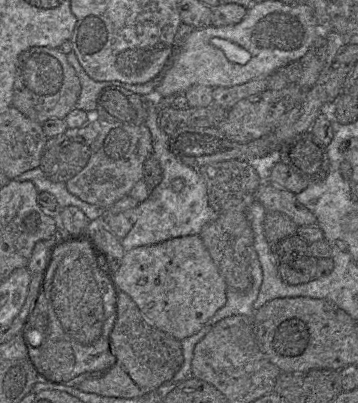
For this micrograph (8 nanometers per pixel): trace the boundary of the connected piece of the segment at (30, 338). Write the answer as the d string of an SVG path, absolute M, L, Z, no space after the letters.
M36 301L32 313L34 316L29 316L22 336L27 346L28 359L38 374L49 382L65 384L83 373L106 372L115 364L116 359L110 350L110 338L106 338L104 325L98 340L91 345L82 345L69 336L63 327L61 329L59 319L51 309L48 309L49 319L44 320L40 312L40 301Z

